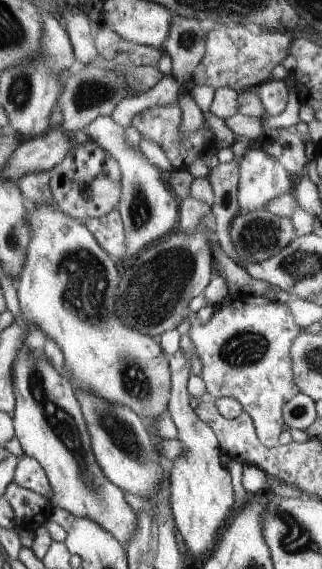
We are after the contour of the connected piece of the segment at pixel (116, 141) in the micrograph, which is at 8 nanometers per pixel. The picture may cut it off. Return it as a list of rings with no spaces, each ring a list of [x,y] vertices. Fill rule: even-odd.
[[[111,116],[97,117],[84,132],[89,140],[96,142],[122,166],[122,201],[117,210],[122,214],[127,231],[128,254],[125,260],[133,259],[141,250],[178,229],[181,202],[161,176],[161,170],[125,140],[125,127],[119,126]]]

